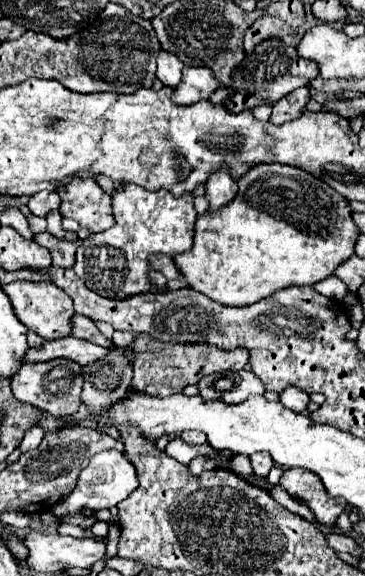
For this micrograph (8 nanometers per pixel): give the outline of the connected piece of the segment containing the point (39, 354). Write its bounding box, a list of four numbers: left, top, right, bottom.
[23,336,109,366]

